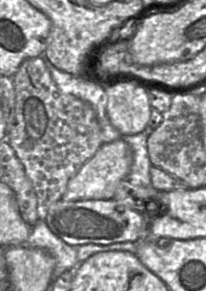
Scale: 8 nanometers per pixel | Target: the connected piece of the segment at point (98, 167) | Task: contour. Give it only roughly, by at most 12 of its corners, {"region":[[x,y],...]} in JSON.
{"region":[[104,143],[69,180],[65,201],[113,199],[133,151]]}

